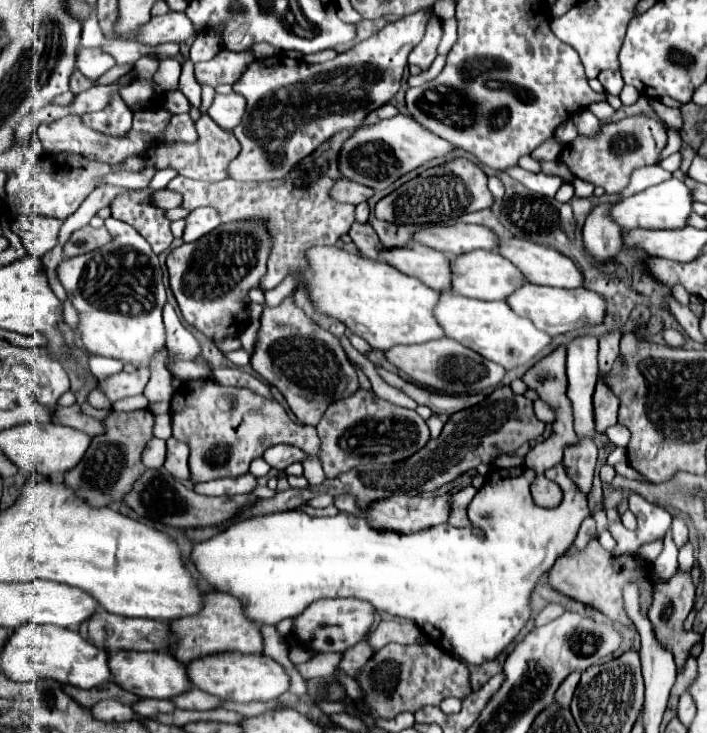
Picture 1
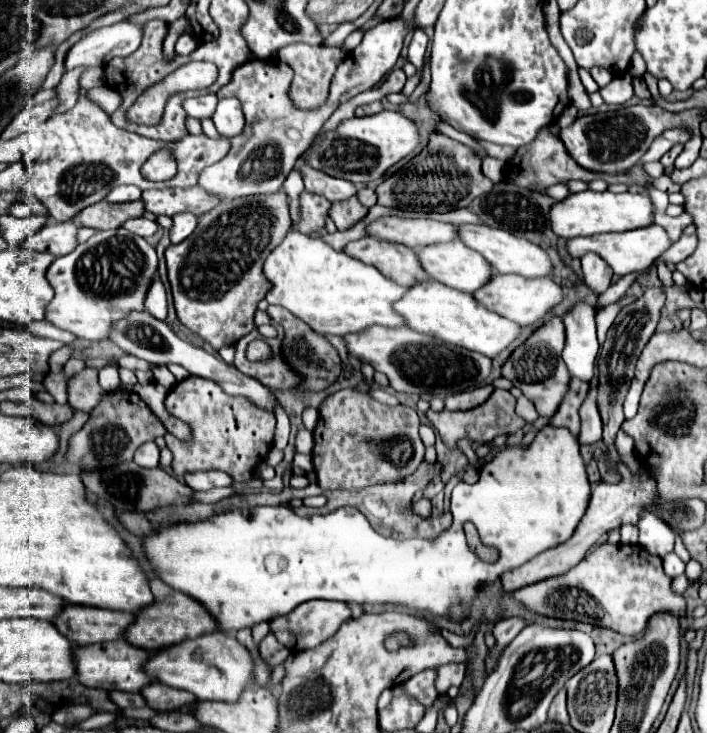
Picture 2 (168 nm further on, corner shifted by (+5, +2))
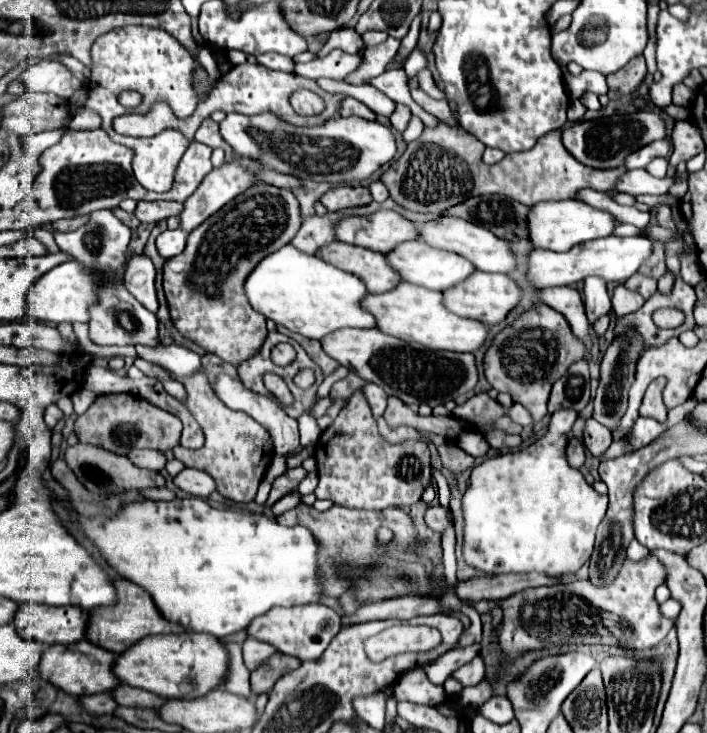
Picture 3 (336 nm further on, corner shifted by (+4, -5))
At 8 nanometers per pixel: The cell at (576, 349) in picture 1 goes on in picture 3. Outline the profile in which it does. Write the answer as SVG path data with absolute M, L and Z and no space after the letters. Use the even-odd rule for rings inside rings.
M571 286L545 288L545 290L537 292L537 298L541 302L545 302L547 306L551 306L553 310L561 312L567 318L573 334L579 336L585 342L587 350L591 350L591 340L589 340L591 324L589 324L589 320L585 316L585 306L583 306L581 294L575 288L571 288Z

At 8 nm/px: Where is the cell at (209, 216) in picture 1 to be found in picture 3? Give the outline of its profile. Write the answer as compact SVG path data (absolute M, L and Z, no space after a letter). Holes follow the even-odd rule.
M165 230L163 234L157 236L157 252L161 254L161 258L169 260L177 254L183 252L185 248L185 240L187 240L187 232L185 230Z

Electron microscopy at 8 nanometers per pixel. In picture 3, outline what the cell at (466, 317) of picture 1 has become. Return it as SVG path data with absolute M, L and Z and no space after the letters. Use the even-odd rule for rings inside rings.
M401 282L395 290L383 294L367 294L363 298L363 308L375 316L377 328L395 338L419 342L431 350L453 350L453 352L475 352L487 336L487 326L461 318L449 312L441 302L441 292L427 290L409 282Z

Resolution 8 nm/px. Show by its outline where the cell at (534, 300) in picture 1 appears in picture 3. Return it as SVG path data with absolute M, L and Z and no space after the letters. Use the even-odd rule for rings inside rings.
M479 272L471 274L467 282L459 282L459 286L453 286L451 290L443 292L443 306L447 310L463 316L463 318L475 318L487 326L503 322L507 312L517 306L519 302L519 288L513 280L509 280L505 274L489 274L489 272Z

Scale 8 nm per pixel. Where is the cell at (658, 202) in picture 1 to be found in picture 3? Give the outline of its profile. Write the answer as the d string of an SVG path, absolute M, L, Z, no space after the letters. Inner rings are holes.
M559 200L559 202L539 202L531 208L531 214L527 214L527 230L533 248L543 248L543 250L555 250L555 252L565 252L573 248L575 244L595 240L609 236L615 228L615 216L609 212L597 210L581 200Z

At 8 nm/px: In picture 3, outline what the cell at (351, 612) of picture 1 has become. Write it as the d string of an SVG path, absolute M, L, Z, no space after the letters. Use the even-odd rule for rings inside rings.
M303 604L291 608L275 606L275 610L269 610L267 614L255 618L251 626L247 626L247 636L267 642L275 646L279 652L295 656L299 660L313 660L325 652L325 648L339 630L341 630L341 616L335 610L323 604Z

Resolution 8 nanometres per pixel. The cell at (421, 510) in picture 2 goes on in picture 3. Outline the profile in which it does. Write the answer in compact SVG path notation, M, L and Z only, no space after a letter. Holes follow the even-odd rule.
M429 506L427 512L425 512L425 522L427 522L427 526L429 526L433 532L443 534L445 528L447 528L449 524L453 524L453 516L451 516L449 508Z

